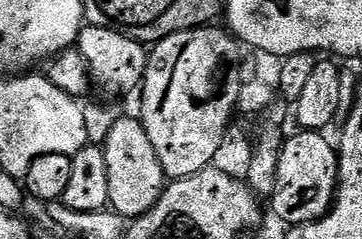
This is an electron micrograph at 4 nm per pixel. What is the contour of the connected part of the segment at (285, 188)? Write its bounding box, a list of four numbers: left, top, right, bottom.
[278,130,340,223]

